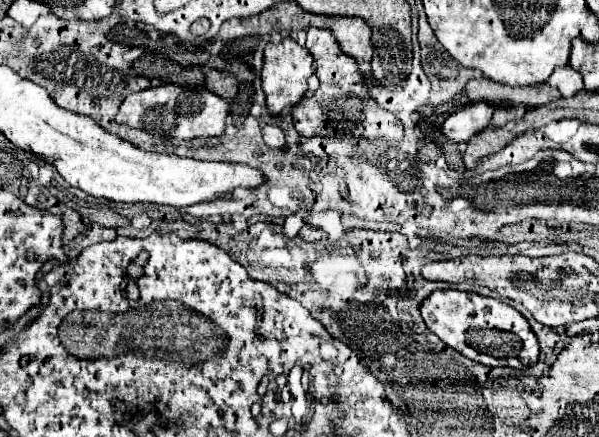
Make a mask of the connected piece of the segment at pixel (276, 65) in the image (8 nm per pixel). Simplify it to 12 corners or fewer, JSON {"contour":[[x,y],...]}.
{"contour":[[290,36],[264,50],[266,108],[296,106],[312,56]]}

